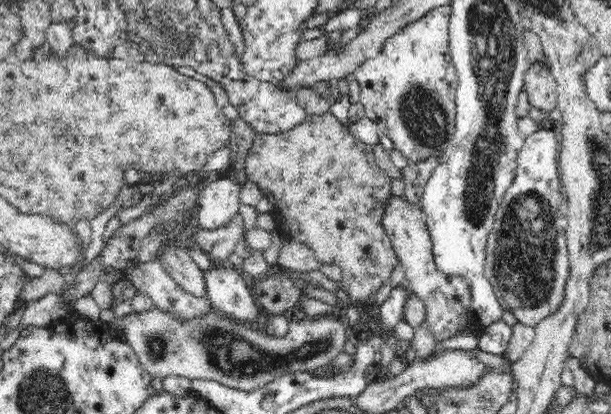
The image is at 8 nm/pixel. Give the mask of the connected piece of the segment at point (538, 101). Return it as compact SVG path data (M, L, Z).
M530 68L526 72L523 94L531 107L541 112L557 109L557 86L550 72L542 68Z

